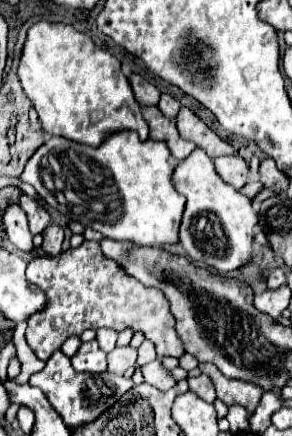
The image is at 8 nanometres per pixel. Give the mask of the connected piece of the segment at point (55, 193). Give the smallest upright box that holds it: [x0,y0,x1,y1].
[19,131,185,247]

